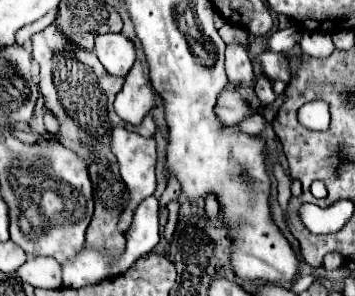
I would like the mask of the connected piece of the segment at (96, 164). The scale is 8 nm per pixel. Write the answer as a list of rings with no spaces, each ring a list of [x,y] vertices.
[[[69,45],[67,49],[63,47],[57,55],[39,55],[35,49],[33,59],[41,65],[39,87],[43,89],[45,105],[61,123],[59,141],[89,163],[91,181],[95,185],[95,213],[87,227],[85,245],[99,247],[99,251],[107,251],[107,255],[123,255],[125,237],[119,235],[117,221],[127,201],[127,189],[119,177],[119,165],[111,153],[107,131],[111,123],[121,123],[113,111],[113,101],[125,79],[107,75],[97,55],[93,51],[79,49],[77,45]]]

